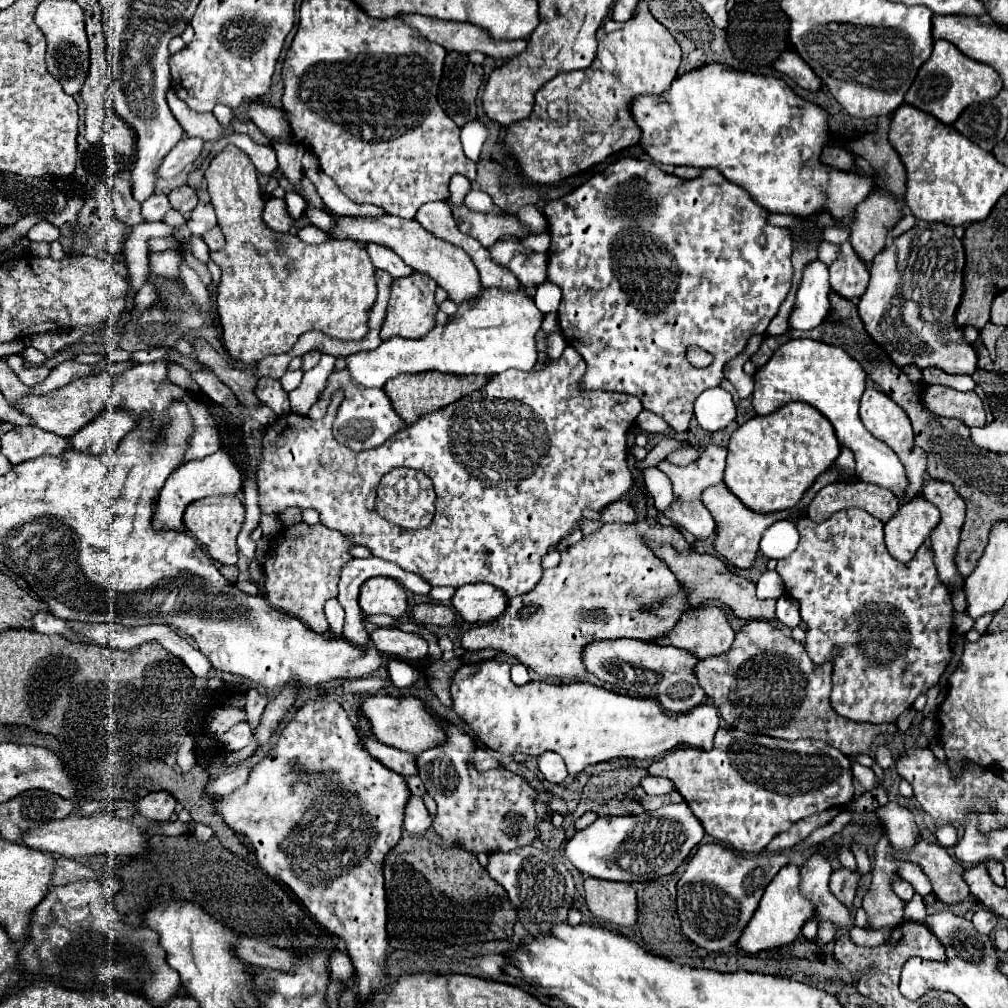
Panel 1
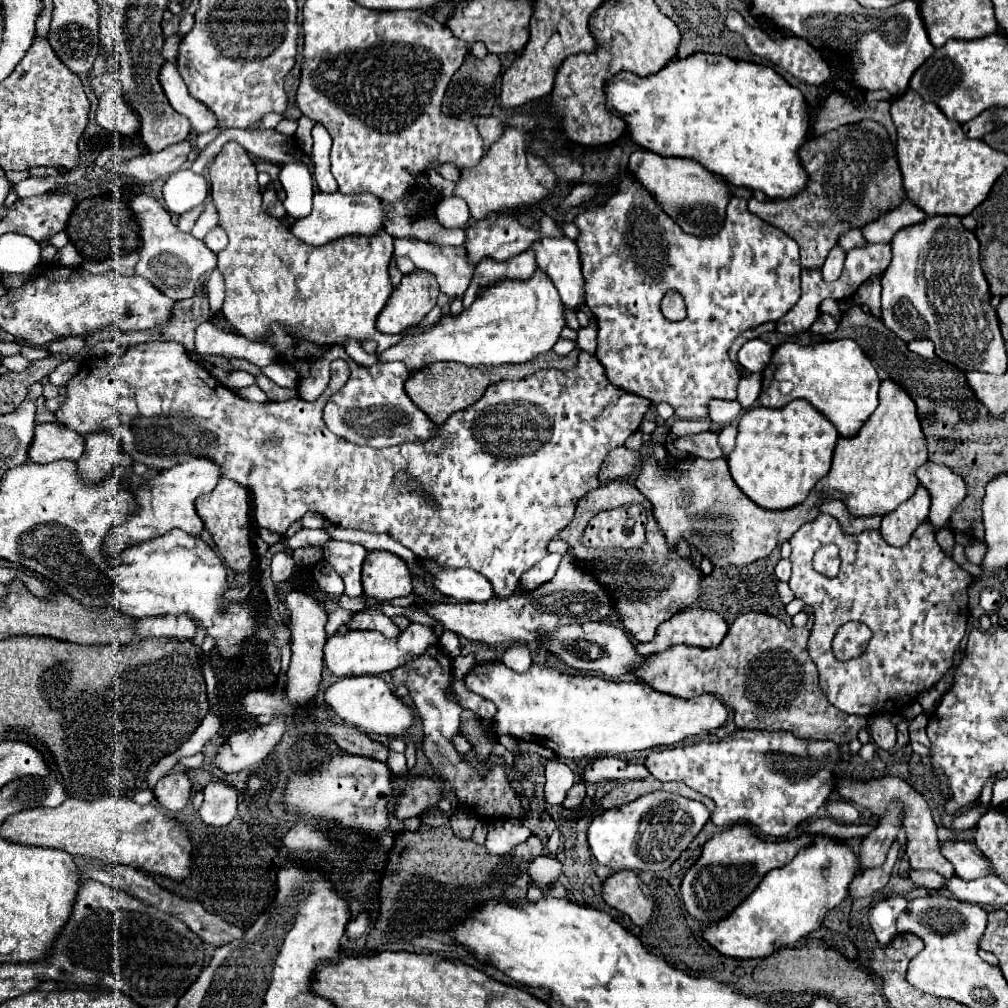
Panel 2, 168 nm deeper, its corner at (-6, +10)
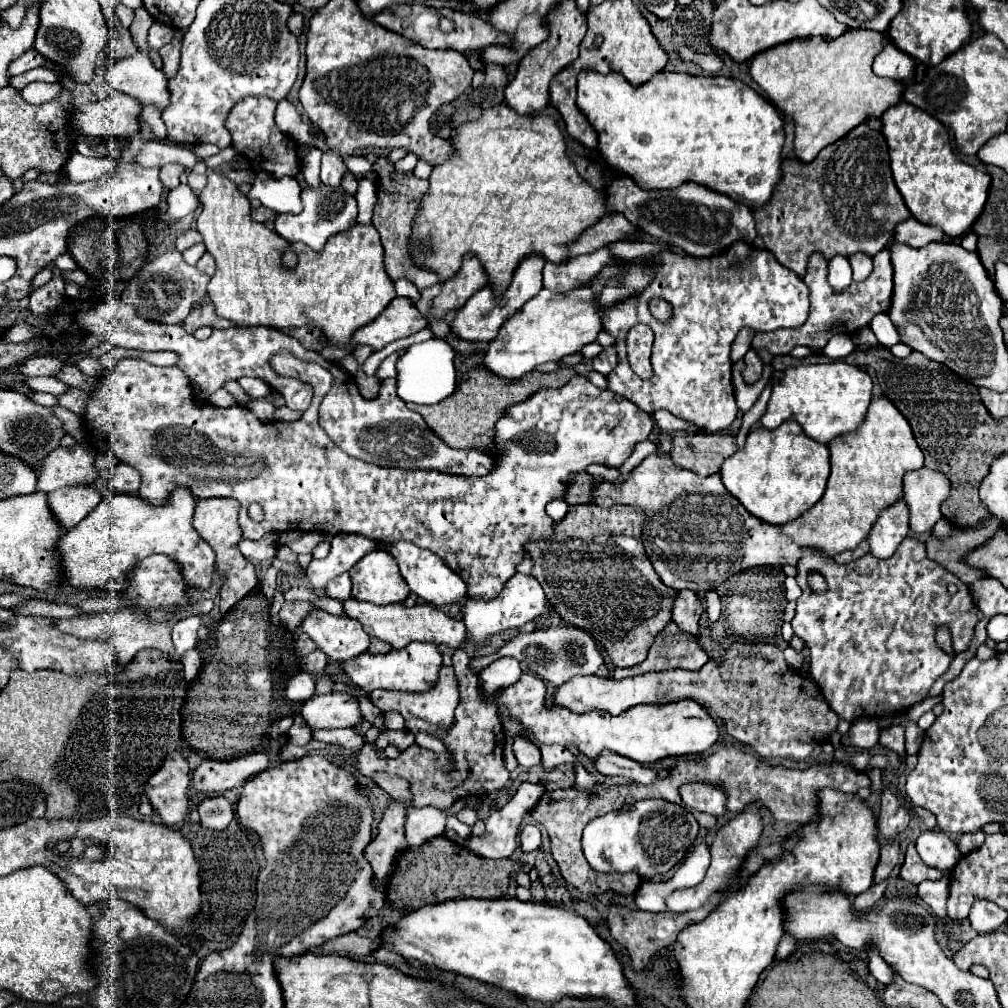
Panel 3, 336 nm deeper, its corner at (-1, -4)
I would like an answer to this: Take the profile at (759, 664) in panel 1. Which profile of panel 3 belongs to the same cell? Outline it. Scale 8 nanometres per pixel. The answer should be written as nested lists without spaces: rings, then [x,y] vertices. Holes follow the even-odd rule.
[[[734,644],[728,650],[728,656],[722,664],[708,662],[702,666],[702,670],[688,672],[688,670],[668,670],[668,672],[652,672],[644,676],[624,678],[624,680],[612,680],[612,678],[598,678],[598,676],[578,676],[570,678],[568,682],[556,686],[554,690],[554,706],[564,706],[576,714],[584,714],[588,710],[604,710],[610,714],[622,714],[632,706],[638,704],[668,704],[678,702],[684,698],[692,698],[710,712],[718,714],[724,724],[726,732],[736,738],[742,744],[752,746],[760,756],[780,756],[790,760],[806,760],[806,756],[812,754],[812,750],[828,740],[828,734],[836,730],[838,716],[832,712],[824,696],[818,692],[814,680],[810,680],[804,674],[798,674],[788,668],[782,650],[778,650],[772,644]]]

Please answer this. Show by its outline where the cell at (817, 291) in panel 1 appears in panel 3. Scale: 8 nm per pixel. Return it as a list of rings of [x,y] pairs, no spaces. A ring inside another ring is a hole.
[[[836,256],[830,260],[830,272],[828,272],[828,282],[836,292],[842,292],[844,288],[850,286],[852,282],[852,268],[848,258]]]

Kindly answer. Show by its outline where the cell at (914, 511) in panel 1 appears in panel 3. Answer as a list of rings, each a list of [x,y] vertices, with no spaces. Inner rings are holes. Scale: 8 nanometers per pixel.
[[[900,500],[880,512],[880,516],[876,518],[876,522],[866,538],[870,544],[870,552],[876,558],[890,558],[896,552],[900,542],[910,532],[908,518],[910,518],[908,506]]]

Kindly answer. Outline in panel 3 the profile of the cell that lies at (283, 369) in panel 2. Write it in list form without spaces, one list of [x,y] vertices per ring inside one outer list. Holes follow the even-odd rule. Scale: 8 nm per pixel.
[[[242,376],[236,380],[246,394],[250,394],[252,398],[266,398],[270,394],[270,386],[264,380],[258,378],[250,378],[250,376]]]

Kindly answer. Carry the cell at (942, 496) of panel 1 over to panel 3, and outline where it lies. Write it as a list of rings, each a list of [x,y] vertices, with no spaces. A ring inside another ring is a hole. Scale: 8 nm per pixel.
[[[926,466],[904,474],[902,500],[910,510],[910,530],[928,532],[942,518],[940,504],[950,494],[950,480],[940,470]]]

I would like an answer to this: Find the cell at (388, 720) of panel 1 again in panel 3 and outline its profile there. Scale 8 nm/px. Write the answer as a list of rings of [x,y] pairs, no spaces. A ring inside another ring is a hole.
[[[344,692],[312,696],[302,704],[300,716],[312,730],[352,728],[362,720],[358,700]]]

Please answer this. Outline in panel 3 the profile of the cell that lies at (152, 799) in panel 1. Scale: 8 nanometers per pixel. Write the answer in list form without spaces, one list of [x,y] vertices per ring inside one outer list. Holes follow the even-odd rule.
[[[176,752],[164,758],[160,770],[144,784],[144,794],[152,808],[160,814],[166,826],[182,822],[188,812],[190,766],[188,760]]]

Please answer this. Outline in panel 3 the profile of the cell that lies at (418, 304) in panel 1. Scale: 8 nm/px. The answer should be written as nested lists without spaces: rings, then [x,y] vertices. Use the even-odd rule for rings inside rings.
[[[398,296],[388,304],[388,308],[380,314],[380,318],[376,318],[376,322],[370,322],[368,326],[364,326],[364,330],[356,330],[356,344],[366,344],[372,350],[382,350],[386,344],[398,338],[406,338],[414,332],[420,332],[424,326],[426,326],[426,318],[418,312],[418,308],[406,298]]]

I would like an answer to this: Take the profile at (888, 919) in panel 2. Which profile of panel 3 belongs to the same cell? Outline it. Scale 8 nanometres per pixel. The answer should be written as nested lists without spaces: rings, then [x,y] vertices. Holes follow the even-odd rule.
[[[870,954],[868,964],[870,964],[870,972],[872,972],[872,976],[874,976],[880,984],[890,986],[890,984],[894,982],[894,978],[892,978],[892,970],[888,968],[888,964],[886,964],[878,954]]]

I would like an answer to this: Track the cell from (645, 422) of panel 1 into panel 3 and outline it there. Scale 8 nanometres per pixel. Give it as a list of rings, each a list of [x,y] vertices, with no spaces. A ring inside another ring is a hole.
[[[658,410],[654,412],[654,421],[662,430],[684,430],[684,432],[700,432],[700,428],[688,420],[682,420],[682,418],[676,418],[672,416],[670,412],[666,410]]]

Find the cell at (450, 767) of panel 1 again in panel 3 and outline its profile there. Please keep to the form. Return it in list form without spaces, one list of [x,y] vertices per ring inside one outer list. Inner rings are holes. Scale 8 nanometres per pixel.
[[[450,666],[442,668],[442,676],[436,682],[436,686],[428,692],[400,692],[400,690],[374,690],[370,692],[370,700],[372,704],[376,704],[380,708],[380,712],[400,712],[404,716],[404,726],[406,730],[410,730],[412,734],[416,732],[428,732],[434,734],[436,738],[444,738],[446,730],[450,728],[452,720],[454,720],[454,710],[458,706],[458,682],[456,682],[456,674]]]

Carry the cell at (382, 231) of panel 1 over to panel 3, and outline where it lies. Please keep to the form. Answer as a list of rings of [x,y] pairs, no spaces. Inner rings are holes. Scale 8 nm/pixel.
[[[304,186],[302,190],[302,204],[304,210],[300,214],[278,214],[274,220],[274,230],[288,242],[304,242],[312,250],[322,250],[326,240],[332,234],[348,230],[356,224],[358,206],[356,198],[346,194],[344,190],[336,190],[336,186]]]

